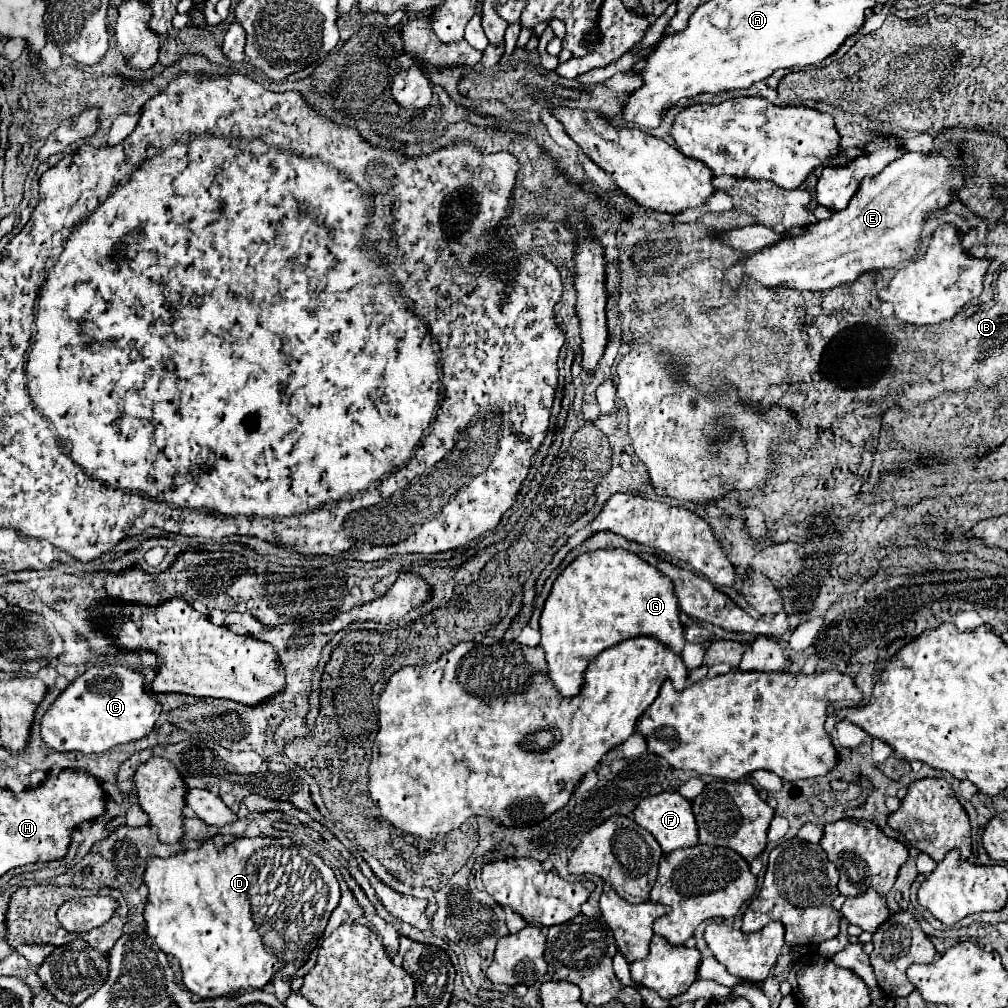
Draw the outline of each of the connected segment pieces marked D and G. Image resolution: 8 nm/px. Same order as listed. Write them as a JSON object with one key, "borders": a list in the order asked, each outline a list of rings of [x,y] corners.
{"borders":[[[[294,830],[294,840],[288,836],[286,840],[266,836],[238,838],[222,852],[208,840],[198,850],[148,860],[144,876],[150,890],[144,910],[146,934],[164,954],[178,960],[182,982],[192,994],[198,998],[220,998],[246,988],[262,990],[276,972],[292,978],[318,946],[328,918],[340,902],[340,888],[334,870],[320,856],[312,856],[316,854],[312,852],[314,848],[308,848],[308,844],[304,848],[302,838],[302,830]]],[[[628,550],[580,554],[556,578],[540,616],[540,632],[540,646],[546,652],[550,678],[562,696],[578,696],[590,662],[622,640],[654,636],[674,654],[682,654],[686,642],[674,584]]]]}

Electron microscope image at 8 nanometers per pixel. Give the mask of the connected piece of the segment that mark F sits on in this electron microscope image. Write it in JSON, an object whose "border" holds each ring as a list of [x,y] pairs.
{"border":[[[662,792],[658,796],[652,796],[652,798],[644,798],[636,810],[634,810],[634,820],[638,826],[646,828],[660,844],[660,848],[668,854],[668,852],[674,852],[678,848],[688,848],[688,846],[694,846],[698,844],[698,826],[696,826],[696,820],[694,820],[694,814],[692,814],[692,804],[680,796],[678,792]]]}

